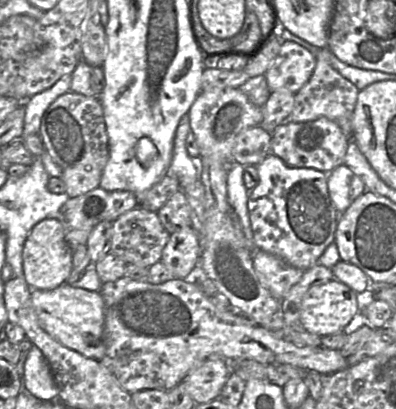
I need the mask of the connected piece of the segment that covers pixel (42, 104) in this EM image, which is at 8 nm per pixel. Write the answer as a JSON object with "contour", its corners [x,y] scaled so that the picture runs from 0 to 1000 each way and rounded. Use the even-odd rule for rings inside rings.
{"contour":[[[179,181],[162,183],[126,215],[83,232],[66,247],[56,247],[66,269],[56,335],[98,328],[114,271],[149,235],[174,225],[177,215]]]}

